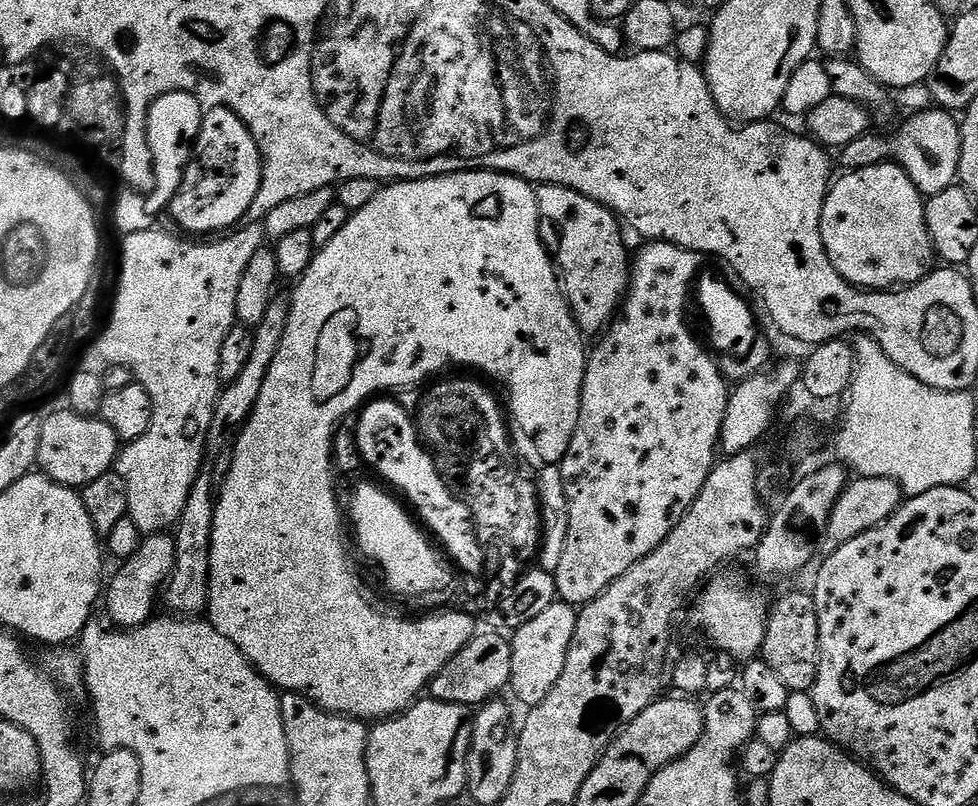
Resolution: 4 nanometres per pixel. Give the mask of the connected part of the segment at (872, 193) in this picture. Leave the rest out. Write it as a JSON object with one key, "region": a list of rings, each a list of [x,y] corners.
{"region":[[[885,162],[868,166],[865,169],[847,171],[842,176],[844,177],[842,177],[841,180],[839,177],[839,179],[833,183],[832,187],[828,189],[828,197],[822,206],[822,222],[820,223],[822,246],[834,266],[834,270],[838,274],[842,274],[842,278],[847,284],[852,284],[855,288],[861,290],[896,290],[901,286],[911,286],[916,284],[919,280],[926,279],[937,267],[938,257],[936,255],[936,248],[932,244],[930,234],[926,230],[926,218],[924,217],[925,197],[915,188],[915,184],[907,176],[906,170],[900,168],[899,165],[893,162]]]}

